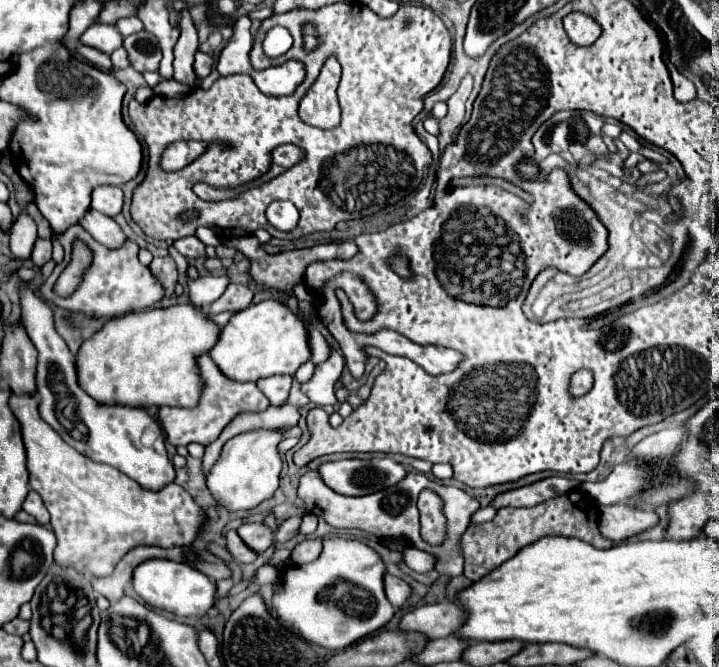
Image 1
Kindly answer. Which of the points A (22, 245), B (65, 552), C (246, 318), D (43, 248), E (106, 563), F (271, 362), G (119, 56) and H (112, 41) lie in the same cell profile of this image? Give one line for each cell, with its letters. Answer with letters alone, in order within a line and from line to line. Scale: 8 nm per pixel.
A
B E
C F
D
G
H

